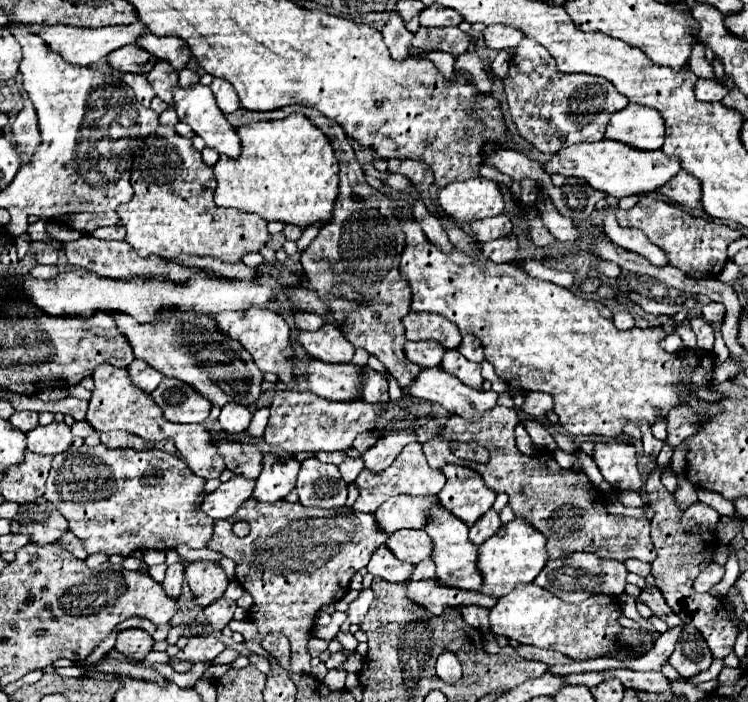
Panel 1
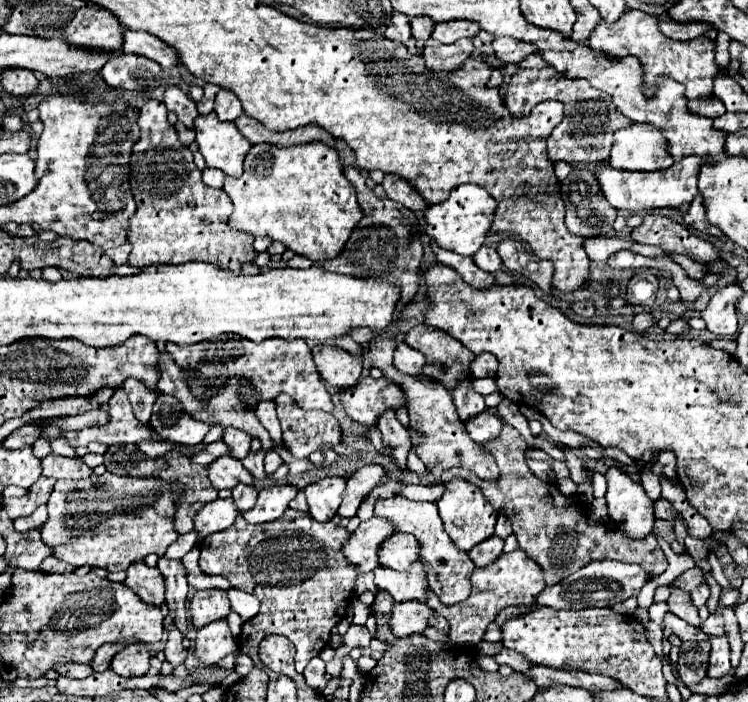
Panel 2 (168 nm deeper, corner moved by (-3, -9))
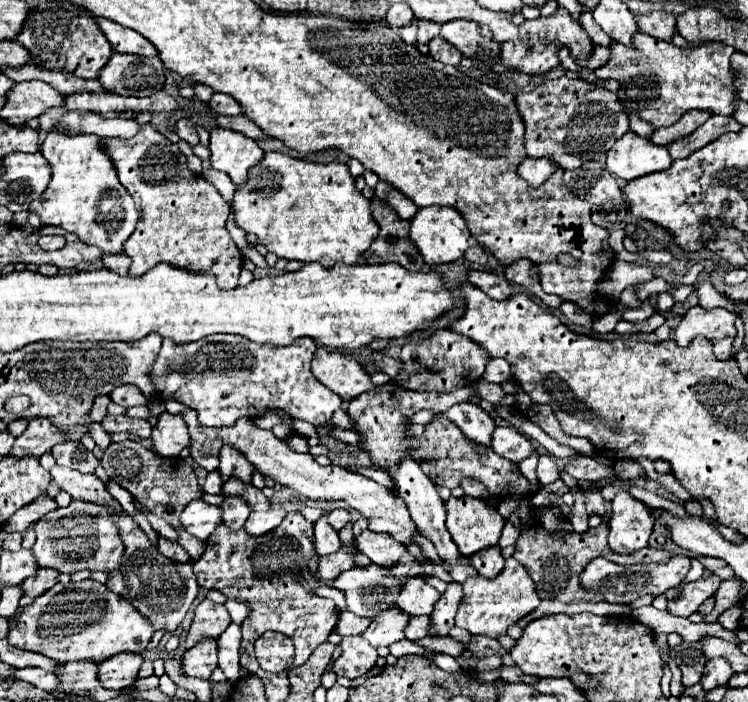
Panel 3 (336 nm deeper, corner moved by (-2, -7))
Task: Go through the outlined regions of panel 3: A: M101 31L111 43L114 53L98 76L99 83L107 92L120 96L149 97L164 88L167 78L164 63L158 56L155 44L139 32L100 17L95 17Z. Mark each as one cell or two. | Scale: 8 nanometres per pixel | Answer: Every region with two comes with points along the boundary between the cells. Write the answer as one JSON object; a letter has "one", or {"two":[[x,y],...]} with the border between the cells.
{"A":{"two":[[114,52],[133,53],[148,57],[157,56]]}}

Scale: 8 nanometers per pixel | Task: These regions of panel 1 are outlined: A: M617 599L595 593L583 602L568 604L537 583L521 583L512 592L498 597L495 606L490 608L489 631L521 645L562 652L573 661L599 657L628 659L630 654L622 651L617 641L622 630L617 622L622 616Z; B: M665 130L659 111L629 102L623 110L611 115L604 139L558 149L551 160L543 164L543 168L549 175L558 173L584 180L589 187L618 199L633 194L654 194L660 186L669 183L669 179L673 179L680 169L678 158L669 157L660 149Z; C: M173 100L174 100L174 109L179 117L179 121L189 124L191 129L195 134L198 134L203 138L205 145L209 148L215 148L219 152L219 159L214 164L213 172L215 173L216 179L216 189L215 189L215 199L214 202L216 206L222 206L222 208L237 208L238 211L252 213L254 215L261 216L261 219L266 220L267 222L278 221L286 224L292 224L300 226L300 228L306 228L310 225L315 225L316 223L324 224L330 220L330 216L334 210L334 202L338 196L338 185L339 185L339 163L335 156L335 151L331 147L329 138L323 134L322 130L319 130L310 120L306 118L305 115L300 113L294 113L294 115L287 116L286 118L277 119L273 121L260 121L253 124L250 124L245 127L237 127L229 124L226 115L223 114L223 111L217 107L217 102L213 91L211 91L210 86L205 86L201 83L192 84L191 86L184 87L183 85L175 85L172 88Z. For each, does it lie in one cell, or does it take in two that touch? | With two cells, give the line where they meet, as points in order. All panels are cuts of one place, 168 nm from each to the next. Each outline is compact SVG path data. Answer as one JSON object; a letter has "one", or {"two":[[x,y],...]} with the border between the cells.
{"A":"one","B":{"two":[[604,138],[627,143],[639,150],[659,149]]},"C":{"two":[[236,129],[235,132],[240,142],[239,154],[233,158],[223,154],[220,155]]}}

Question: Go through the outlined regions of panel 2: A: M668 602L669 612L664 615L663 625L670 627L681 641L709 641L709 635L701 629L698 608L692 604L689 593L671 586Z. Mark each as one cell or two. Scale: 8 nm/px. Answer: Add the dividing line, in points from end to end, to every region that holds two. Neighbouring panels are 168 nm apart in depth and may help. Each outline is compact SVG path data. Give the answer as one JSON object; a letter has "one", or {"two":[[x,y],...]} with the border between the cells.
{"A":{"two":[[669,612],[673,612],[683,620],[700,626]]}}

